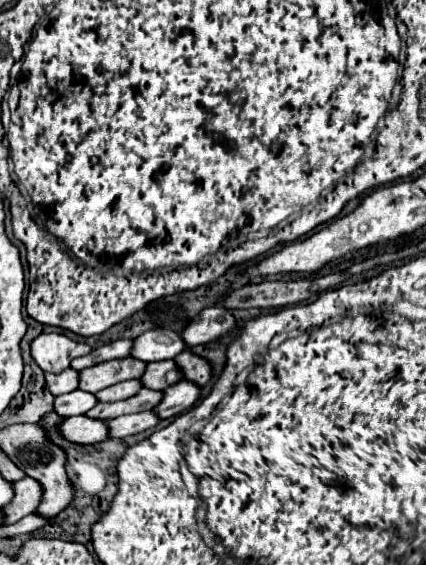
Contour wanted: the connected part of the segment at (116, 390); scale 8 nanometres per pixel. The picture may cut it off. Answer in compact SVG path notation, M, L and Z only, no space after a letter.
M125 380L121 384L109 386L105 390L99 390L95 394L95 398L99 398L99 402L117 402L117 400L125 400L131 398L131 394L137 394L141 390L141 382L139 380Z

